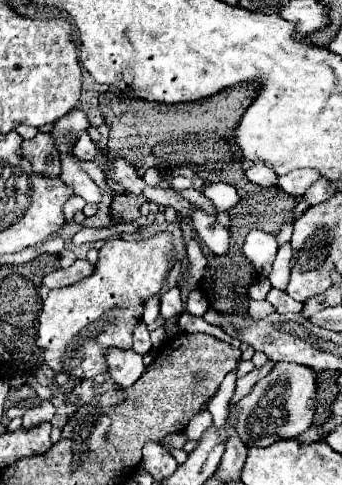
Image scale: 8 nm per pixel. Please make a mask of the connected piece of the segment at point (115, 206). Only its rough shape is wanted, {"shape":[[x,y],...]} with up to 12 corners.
{"shape":[[118,193],[110,211],[122,219],[138,219],[146,199]]}

